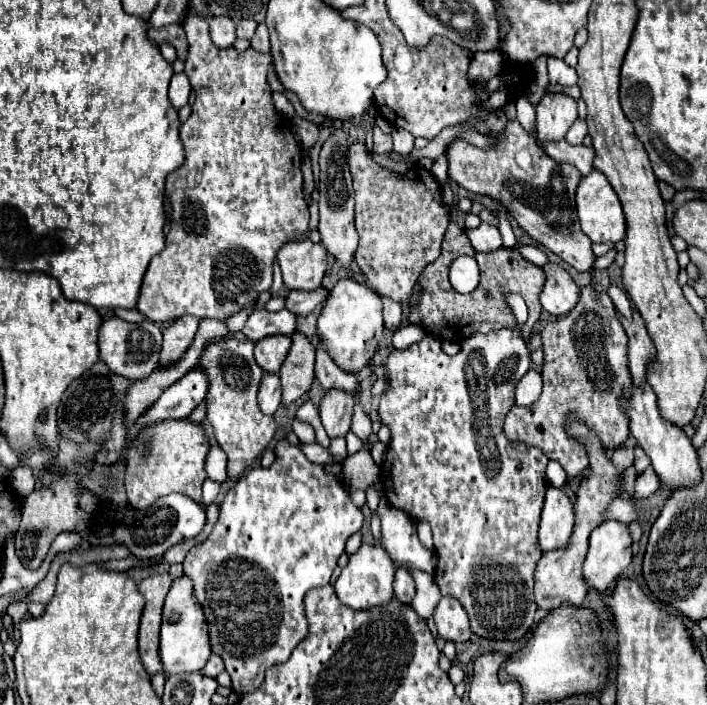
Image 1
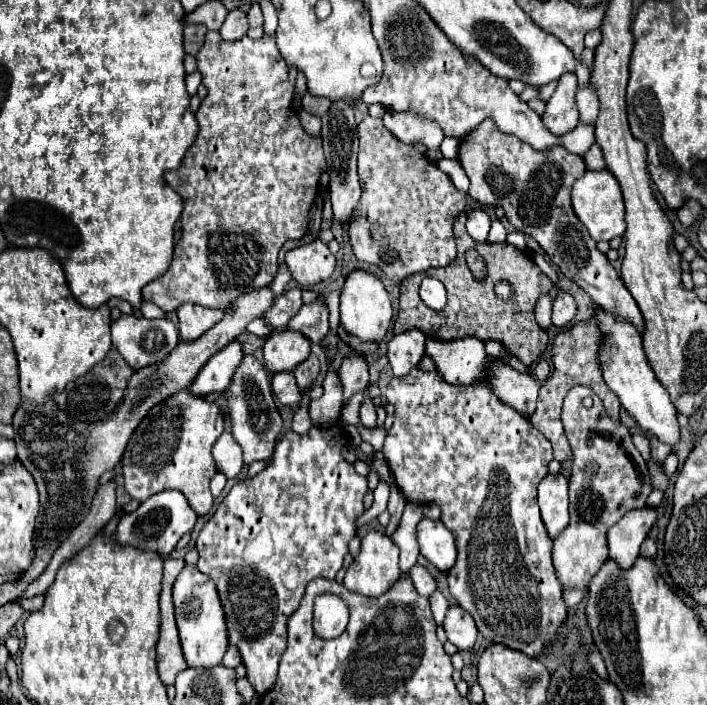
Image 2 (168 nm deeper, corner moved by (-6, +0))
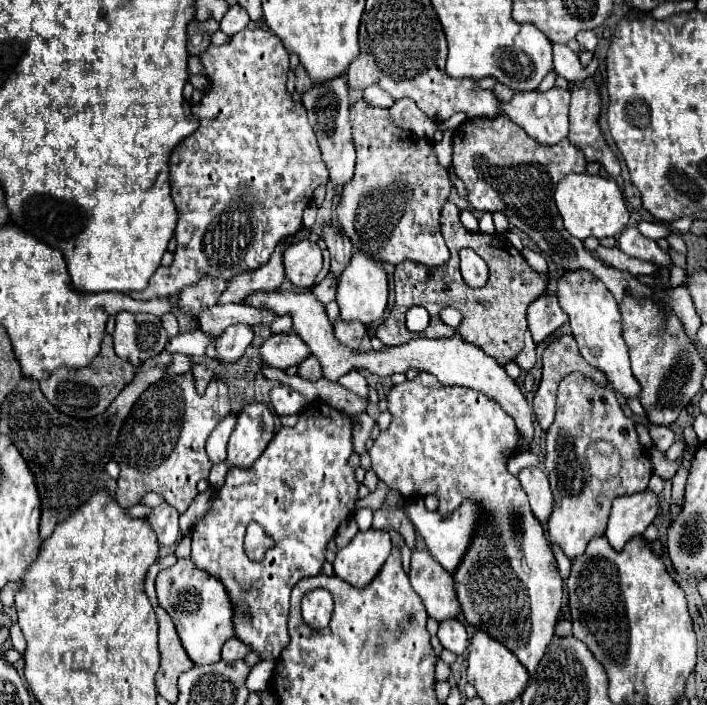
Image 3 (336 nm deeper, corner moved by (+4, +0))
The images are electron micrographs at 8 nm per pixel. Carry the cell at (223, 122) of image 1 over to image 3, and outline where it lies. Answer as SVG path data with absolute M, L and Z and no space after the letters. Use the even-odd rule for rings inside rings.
M243 29L225 45L209 45L199 59L205 69L203 75L209 79L209 87L201 101L191 105L199 129L183 139L169 157L171 197L179 213L175 229L175 259L169 267L159 267L153 273L145 291L131 293L131 297L139 301L157 297L171 299L203 277L231 281L245 271L259 269L269 261L277 243L285 235L301 229L303 209L311 203L313 191L329 181L305 107L293 103L291 95L285 91L289 53L279 37L265 29Z

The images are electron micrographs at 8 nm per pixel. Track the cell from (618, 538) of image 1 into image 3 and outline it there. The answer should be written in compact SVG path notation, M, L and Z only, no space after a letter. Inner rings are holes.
M641 491L635 495L625 495L613 501L609 525L605 537L615 551L621 551L627 541L641 535L655 519L659 509L657 495Z

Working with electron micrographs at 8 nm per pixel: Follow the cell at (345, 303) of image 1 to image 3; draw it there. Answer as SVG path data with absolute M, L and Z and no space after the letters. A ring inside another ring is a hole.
M355 251L351 263L339 277L335 301L339 305L343 321L361 321L363 325L371 325L373 321L381 319L387 307L387 273L383 271L381 263L375 263L361 251Z

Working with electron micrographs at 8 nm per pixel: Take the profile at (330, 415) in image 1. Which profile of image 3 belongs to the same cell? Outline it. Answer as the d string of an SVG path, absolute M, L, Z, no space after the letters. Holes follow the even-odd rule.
M339 319L333 329L335 329L337 341L339 341L341 345L349 347L349 349L359 349L359 343L361 343L363 335L367 333L367 327L361 325L359 321L347 323L347 321L341 321L341 319Z

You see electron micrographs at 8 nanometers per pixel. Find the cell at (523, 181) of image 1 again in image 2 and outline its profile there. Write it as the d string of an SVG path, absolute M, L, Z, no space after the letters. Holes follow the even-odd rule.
M487 119L461 139L459 163L471 179L469 195L477 203L503 207L511 225L517 231L531 235L565 277L575 281L603 309L617 313L621 319L629 319L639 331L643 331L643 317L635 299L609 259L597 251L595 241L573 213L571 187L575 179L583 177L587 171L581 155L569 153L563 145L535 151L517 137L501 133L495 129L495 123Z

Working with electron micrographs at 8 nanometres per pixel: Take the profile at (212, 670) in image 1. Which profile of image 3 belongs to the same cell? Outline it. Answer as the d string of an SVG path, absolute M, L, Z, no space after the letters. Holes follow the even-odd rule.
M231 637L225 645L223 645L223 651L221 651L221 659L225 663L233 663L233 661L241 661L245 655L247 655L249 649L245 649L245 643L243 641L237 641L237 637Z

